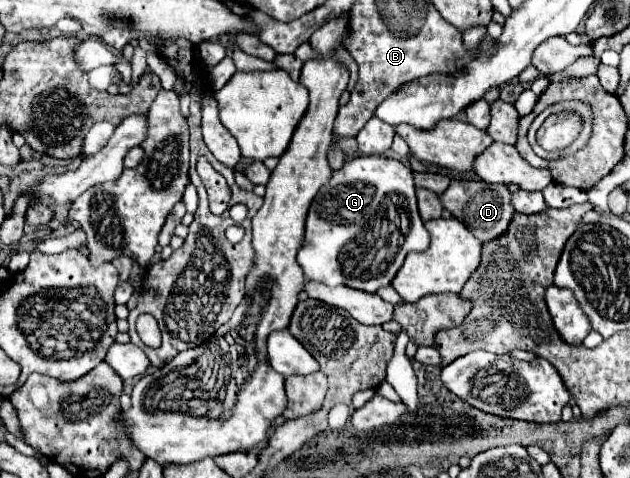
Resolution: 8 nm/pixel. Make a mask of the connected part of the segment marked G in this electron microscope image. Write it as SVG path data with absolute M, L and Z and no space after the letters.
M358 155L354 157L352 161L346 161L344 167L336 173L332 173L330 181L326 185L320 187L320 193L314 197L312 205L310 205L310 211L308 211L308 217L306 217L306 233L304 233L304 243L296 255L296 261L298 265L302 267L304 271L304 277L308 281L318 281L318 283L324 283L328 287L336 287L336 285L346 285L346 287L352 287L352 289L358 289L358 291L364 291L364 293L376 293L380 287L388 287L392 285L392 279L396 277L398 269L402 267L404 259L408 253L416 251L416 253L422 253L426 251L430 245L430 235L426 233L426 227L418 215L418 205L416 205L416 187L414 187L414 181L412 181L412 169L406 167L402 161L398 159L390 159L390 157L382 157L382 155Z

